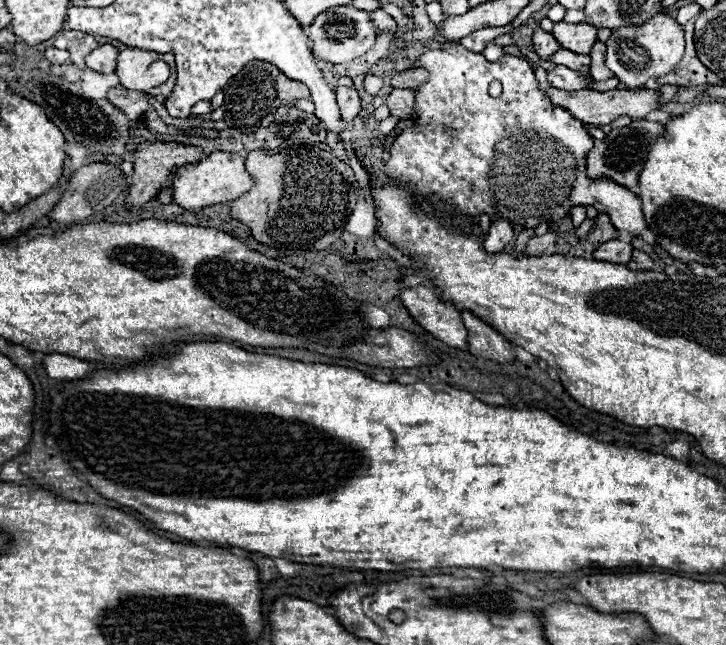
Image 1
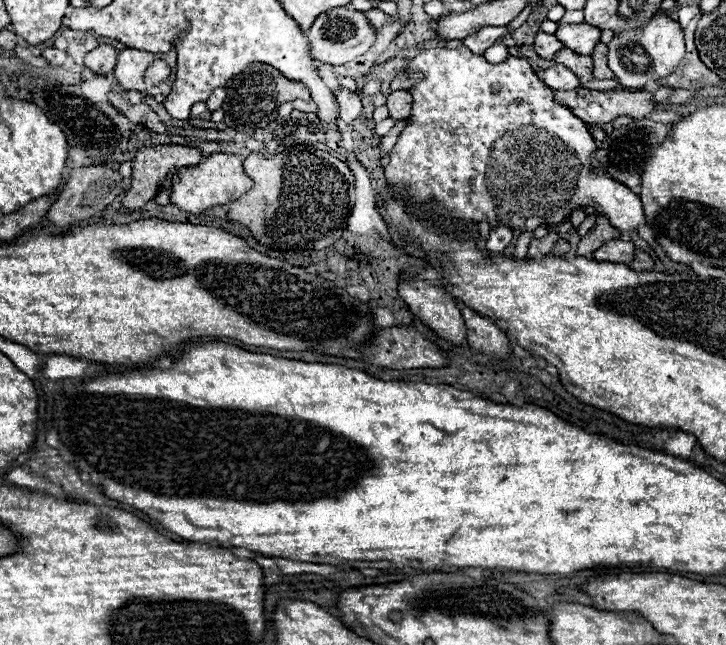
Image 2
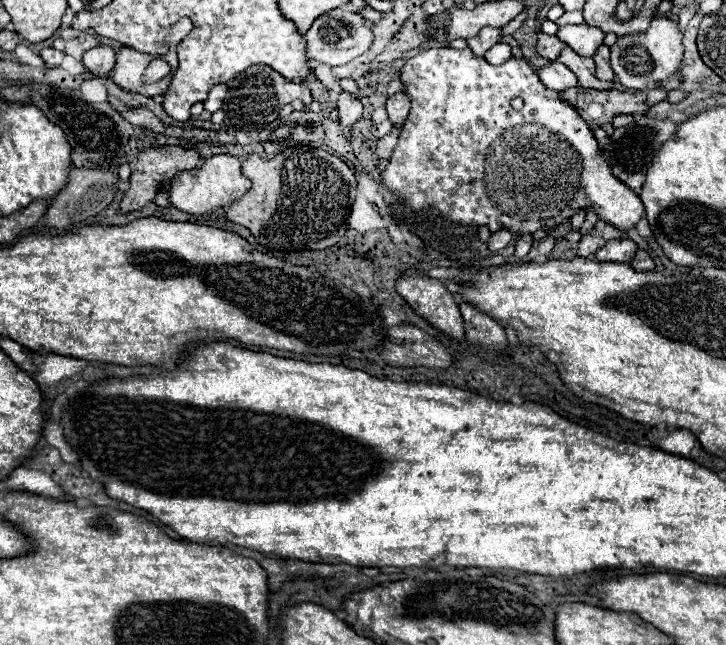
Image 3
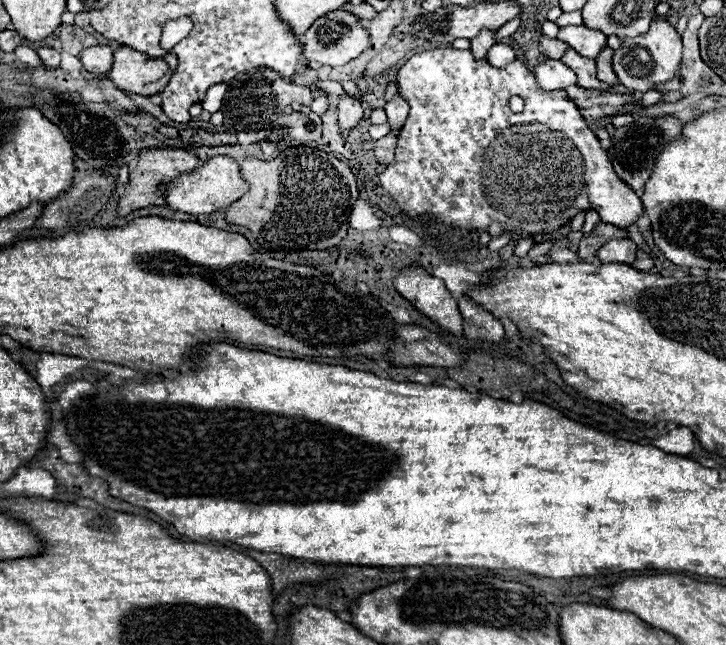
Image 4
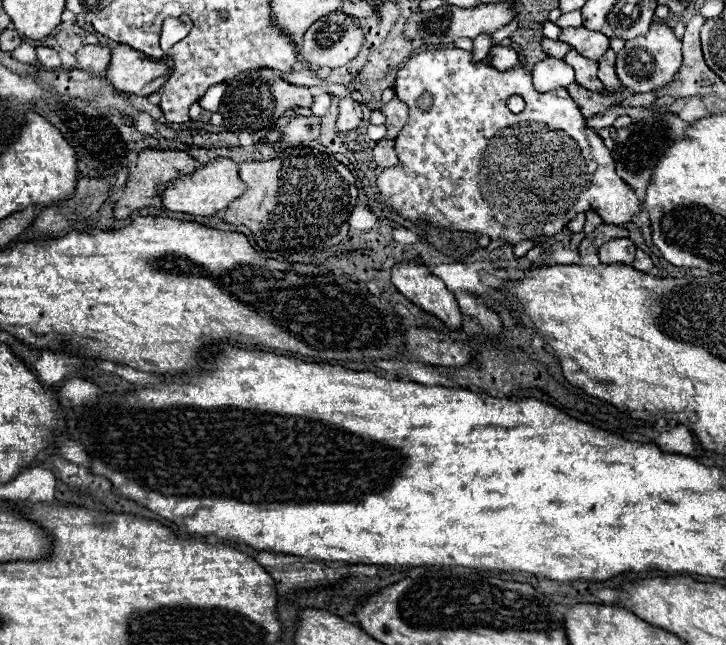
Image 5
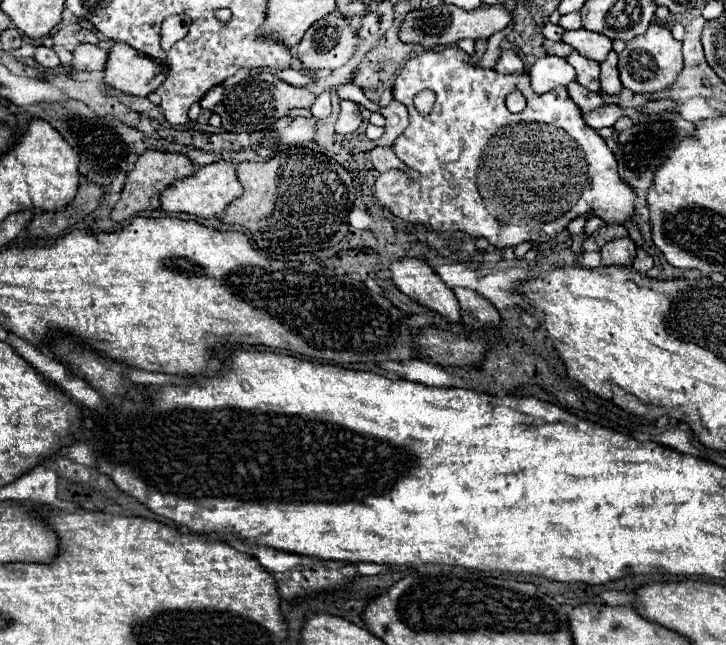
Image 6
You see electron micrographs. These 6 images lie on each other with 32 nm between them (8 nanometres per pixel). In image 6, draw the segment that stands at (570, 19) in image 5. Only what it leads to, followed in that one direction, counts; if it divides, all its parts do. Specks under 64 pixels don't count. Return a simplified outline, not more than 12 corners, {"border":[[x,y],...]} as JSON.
{"border":[[580,12],[560,16],[562,28],[580,28]]}

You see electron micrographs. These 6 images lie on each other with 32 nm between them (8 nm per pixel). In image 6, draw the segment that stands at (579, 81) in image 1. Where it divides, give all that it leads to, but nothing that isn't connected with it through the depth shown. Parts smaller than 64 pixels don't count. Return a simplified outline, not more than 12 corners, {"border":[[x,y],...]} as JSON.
{"border":[[544,56],[528,74],[534,92],[568,86],[576,78],[564,58]]}

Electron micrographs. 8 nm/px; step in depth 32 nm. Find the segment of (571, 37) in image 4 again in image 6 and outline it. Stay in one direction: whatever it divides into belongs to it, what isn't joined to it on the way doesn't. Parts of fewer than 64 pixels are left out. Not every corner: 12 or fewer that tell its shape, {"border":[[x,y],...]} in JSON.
{"border":[[566,30],[562,42],[602,62],[612,40],[590,30]]}

